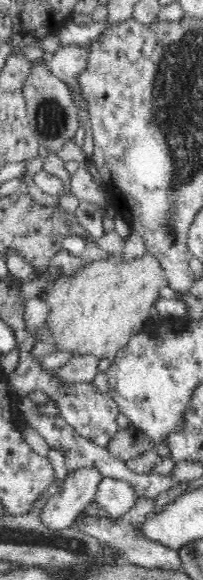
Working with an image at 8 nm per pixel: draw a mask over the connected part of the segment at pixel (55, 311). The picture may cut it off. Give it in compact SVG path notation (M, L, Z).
M146 250L141 257L121 259L121 254L110 254L107 259L87 258L87 263L79 267L73 275L59 277L51 291L45 294L45 301L49 305L47 327L49 335L57 342L57 350L73 350L77 355L95 354L97 358L113 359L114 355L129 343L134 335L141 333L149 321L151 308L165 285L165 272L159 260Z

